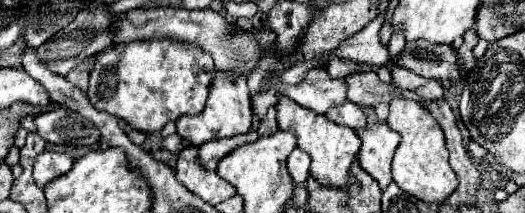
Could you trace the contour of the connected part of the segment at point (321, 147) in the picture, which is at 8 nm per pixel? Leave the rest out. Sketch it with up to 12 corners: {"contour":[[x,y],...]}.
{"contour":[[278,97],[280,129],[298,137],[320,185],[350,187],[360,137]]}

